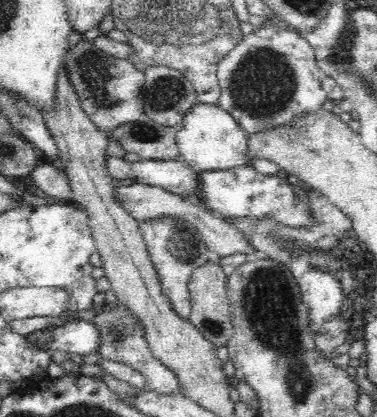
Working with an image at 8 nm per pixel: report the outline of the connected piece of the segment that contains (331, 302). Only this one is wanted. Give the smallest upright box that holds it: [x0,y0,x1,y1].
[298,267,344,338]

